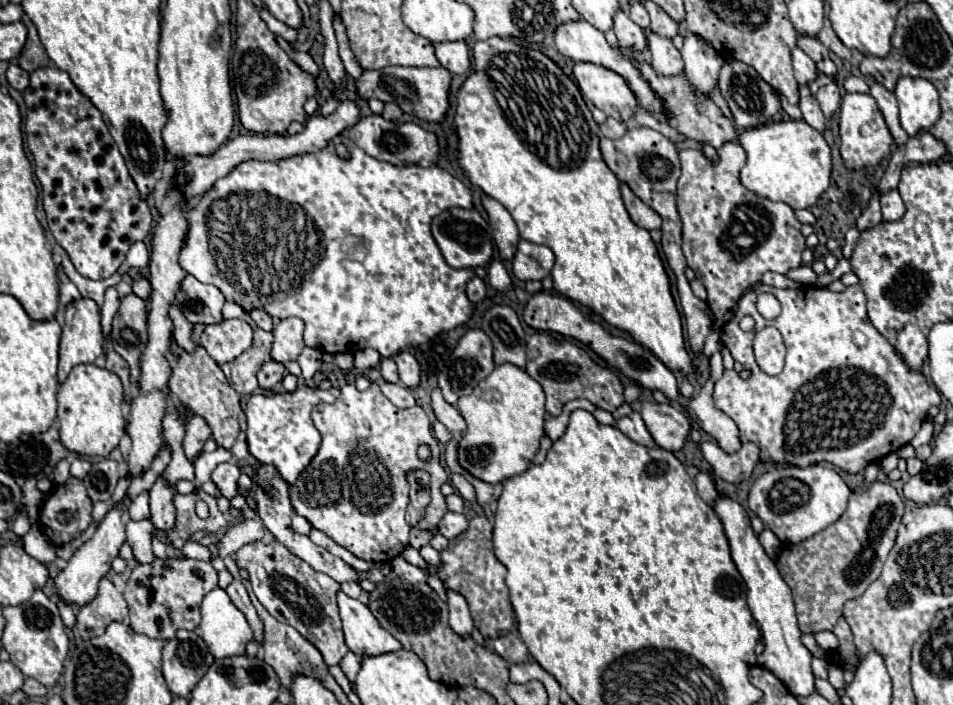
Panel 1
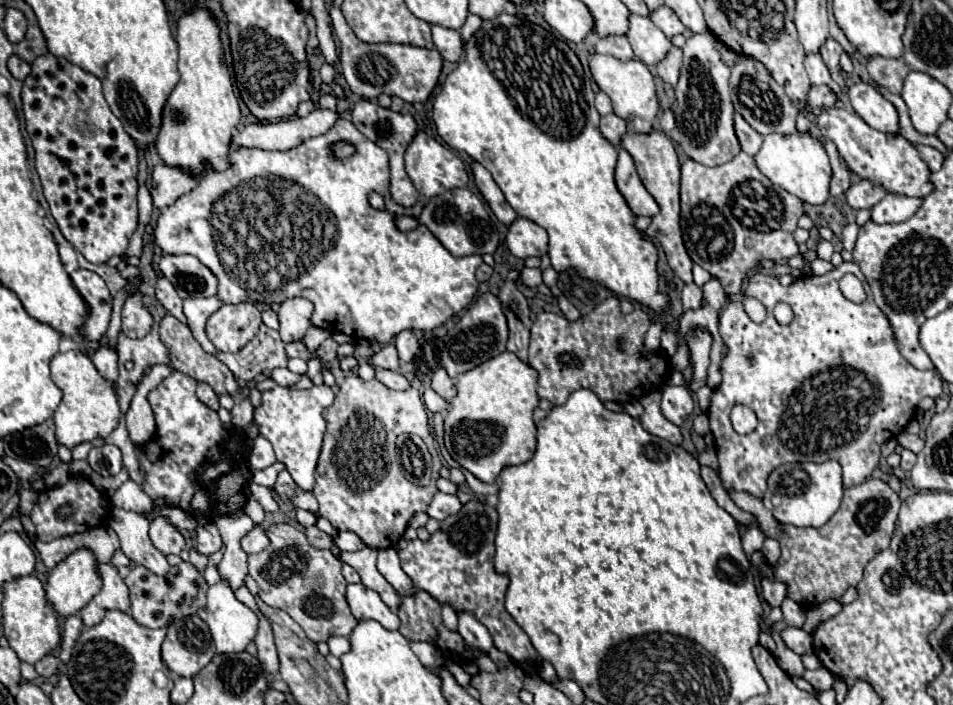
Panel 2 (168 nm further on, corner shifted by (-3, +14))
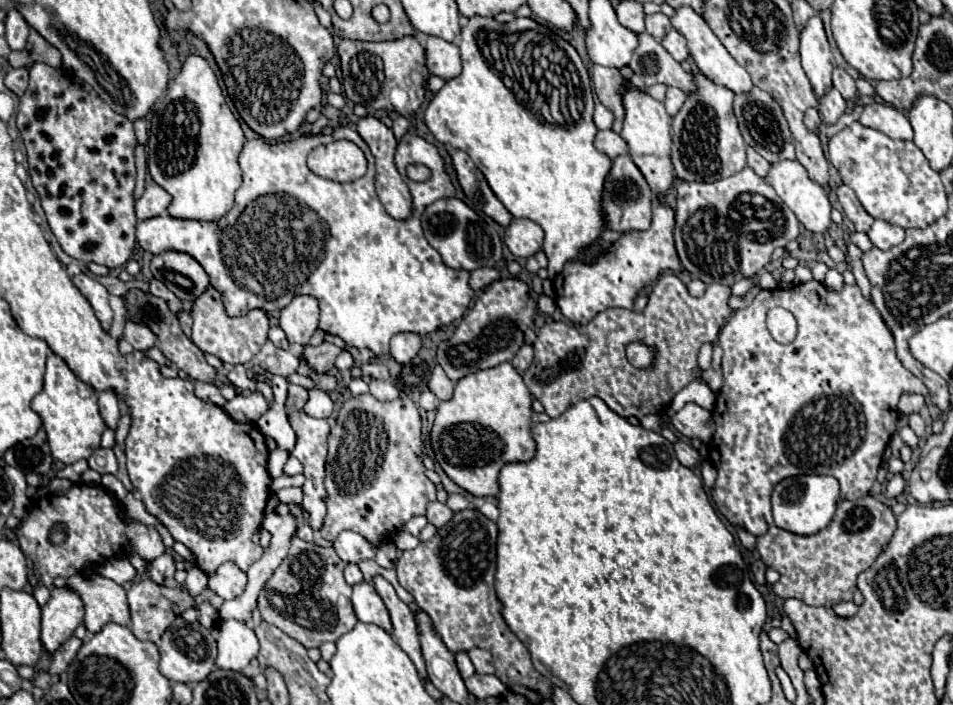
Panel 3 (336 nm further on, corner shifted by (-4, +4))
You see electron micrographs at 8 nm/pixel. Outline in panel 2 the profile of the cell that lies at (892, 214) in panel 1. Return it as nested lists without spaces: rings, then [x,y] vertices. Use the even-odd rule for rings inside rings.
[[[889,192],[877,206],[873,206],[871,220],[877,222],[877,224],[905,222],[905,220],[909,220],[919,210],[921,204],[923,204],[921,198],[913,198],[913,196],[893,196]]]

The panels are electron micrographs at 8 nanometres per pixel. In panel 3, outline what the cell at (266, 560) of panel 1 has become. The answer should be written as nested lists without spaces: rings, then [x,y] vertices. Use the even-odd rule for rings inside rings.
[[[294,536],[286,560],[278,566],[258,598],[262,620],[300,640],[306,648],[318,648],[322,642],[334,642],[338,636],[350,632],[356,626],[356,614],[350,602],[352,588],[342,576],[344,566],[346,562],[340,560],[334,548],[322,548]]]

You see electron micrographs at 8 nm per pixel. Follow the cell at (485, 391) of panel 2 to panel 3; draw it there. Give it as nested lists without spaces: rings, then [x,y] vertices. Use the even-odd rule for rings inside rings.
[[[510,362],[494,366],[490,370],[478,370],[478,374],[468,374],[460,378],[454,396],[444,400],[436,408],[434,426],[430,432],[432,450],[436,462],[448,474],[448,478],[458,484],[462,490],[472,496],[496,496],[496,478],[504,464],[508,462],[526,462],[536,454],[536,442],[530,434],[530,414],[532,414],[532,396]]]

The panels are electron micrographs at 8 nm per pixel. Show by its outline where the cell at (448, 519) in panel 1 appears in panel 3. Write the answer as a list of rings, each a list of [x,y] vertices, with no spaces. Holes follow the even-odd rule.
[[[430,502],[430,506],[426,508],[426,518],[428,522],[432,522],[436,528],[444,526],[450,518],[452,518],[452,510],[446,504],[440,502]]]

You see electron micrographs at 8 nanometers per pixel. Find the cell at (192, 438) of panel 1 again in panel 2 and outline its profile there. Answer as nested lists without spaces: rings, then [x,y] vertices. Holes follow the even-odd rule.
[[[199,384],[199,386],[197,386],[197,398],[199,398],[205,406],[209,406],[209,408],[213,408],[213,410],[219,410],[219,398],[217,398],[217,394],[215,394],[207,384]]]

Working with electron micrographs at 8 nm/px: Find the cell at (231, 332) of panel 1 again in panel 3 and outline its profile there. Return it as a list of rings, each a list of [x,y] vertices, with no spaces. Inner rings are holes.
[[[208,286],[192,304],[192,342],[204,352],[228,364],[246,364],[268,340],[268,316],[264,310],[250,310],[244,316],[232,318],[222,306],[222,298],[214,286]]]

